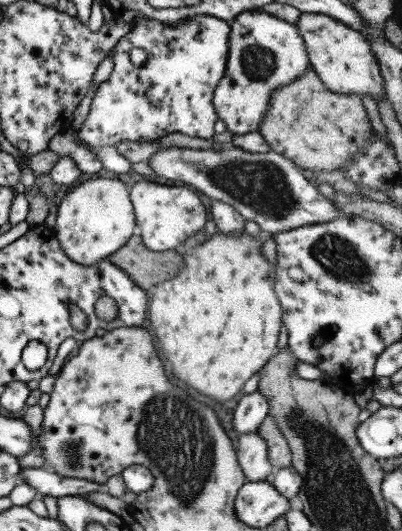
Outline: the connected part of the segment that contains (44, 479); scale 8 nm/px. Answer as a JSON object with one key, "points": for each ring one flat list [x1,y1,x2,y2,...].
{"points":[[45,466,19,468,18,476,21,476,21,483,29,484,31,488,35,488,36,493,41,496,53,496,56,499,63,496,79,496,104,490,104,486,101,484,87,482,87,480,81,480,81,478,63,478,63,476,55,474]]}

